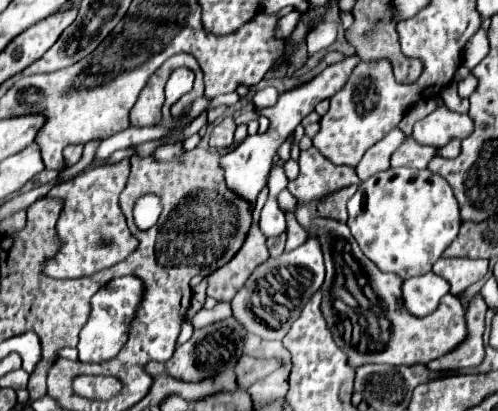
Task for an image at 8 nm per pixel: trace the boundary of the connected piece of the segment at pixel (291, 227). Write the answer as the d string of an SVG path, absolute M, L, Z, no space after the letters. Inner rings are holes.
M284 212L284 216L286 216L286 236L288 236L286 250L294 250L294 248L298 248L300 244L304 244L308 240L308 234L296 222L296 218L294 218L292 212Z

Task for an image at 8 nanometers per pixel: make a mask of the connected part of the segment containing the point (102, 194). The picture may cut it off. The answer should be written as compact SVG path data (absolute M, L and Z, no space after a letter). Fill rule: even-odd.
M120 160L112 166L94 168L78 174L76 178L54 186L48 196L62 198L64 208L58 220L58 238L64 242L60 252L46 262L44 272L52 278L82 278L82 274L94 274L96 270L110 268L124 260L138 246L138 240L130 234L126 220L120 214L118 196L126 186L128 160Z

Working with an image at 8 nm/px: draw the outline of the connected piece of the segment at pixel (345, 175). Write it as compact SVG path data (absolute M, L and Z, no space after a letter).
M316 148L302 150L300 158L300 172L290 182L290 192L300 202L316 200L324 194L340 190L350 184L360 184L354 168L350 166L334 166Z

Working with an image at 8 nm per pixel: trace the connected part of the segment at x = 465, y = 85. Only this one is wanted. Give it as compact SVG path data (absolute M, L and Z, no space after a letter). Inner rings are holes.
M468 74L466 78L462 78L462 80L458 82L458 94L460 94L462 98L468 98L468 96L476 90L476 84L478 84L478 80L476 80L472 74Z

